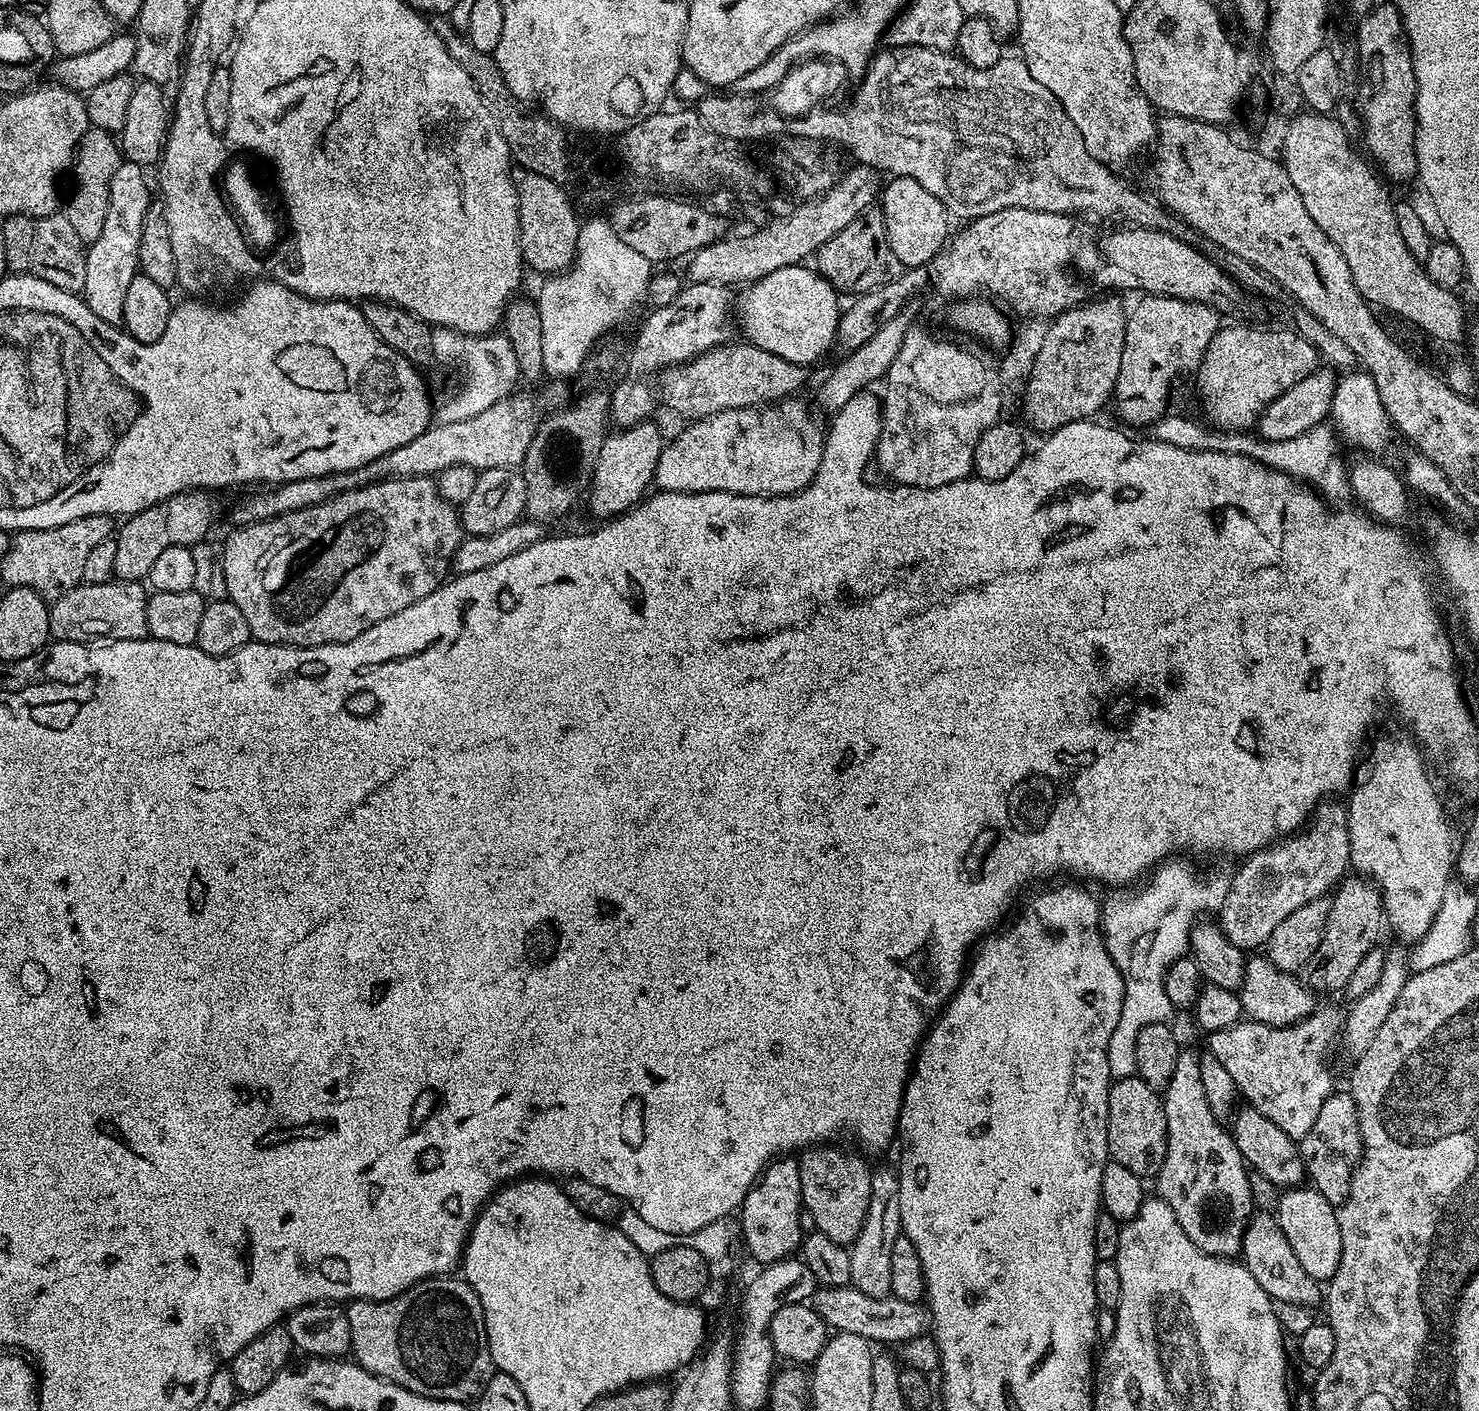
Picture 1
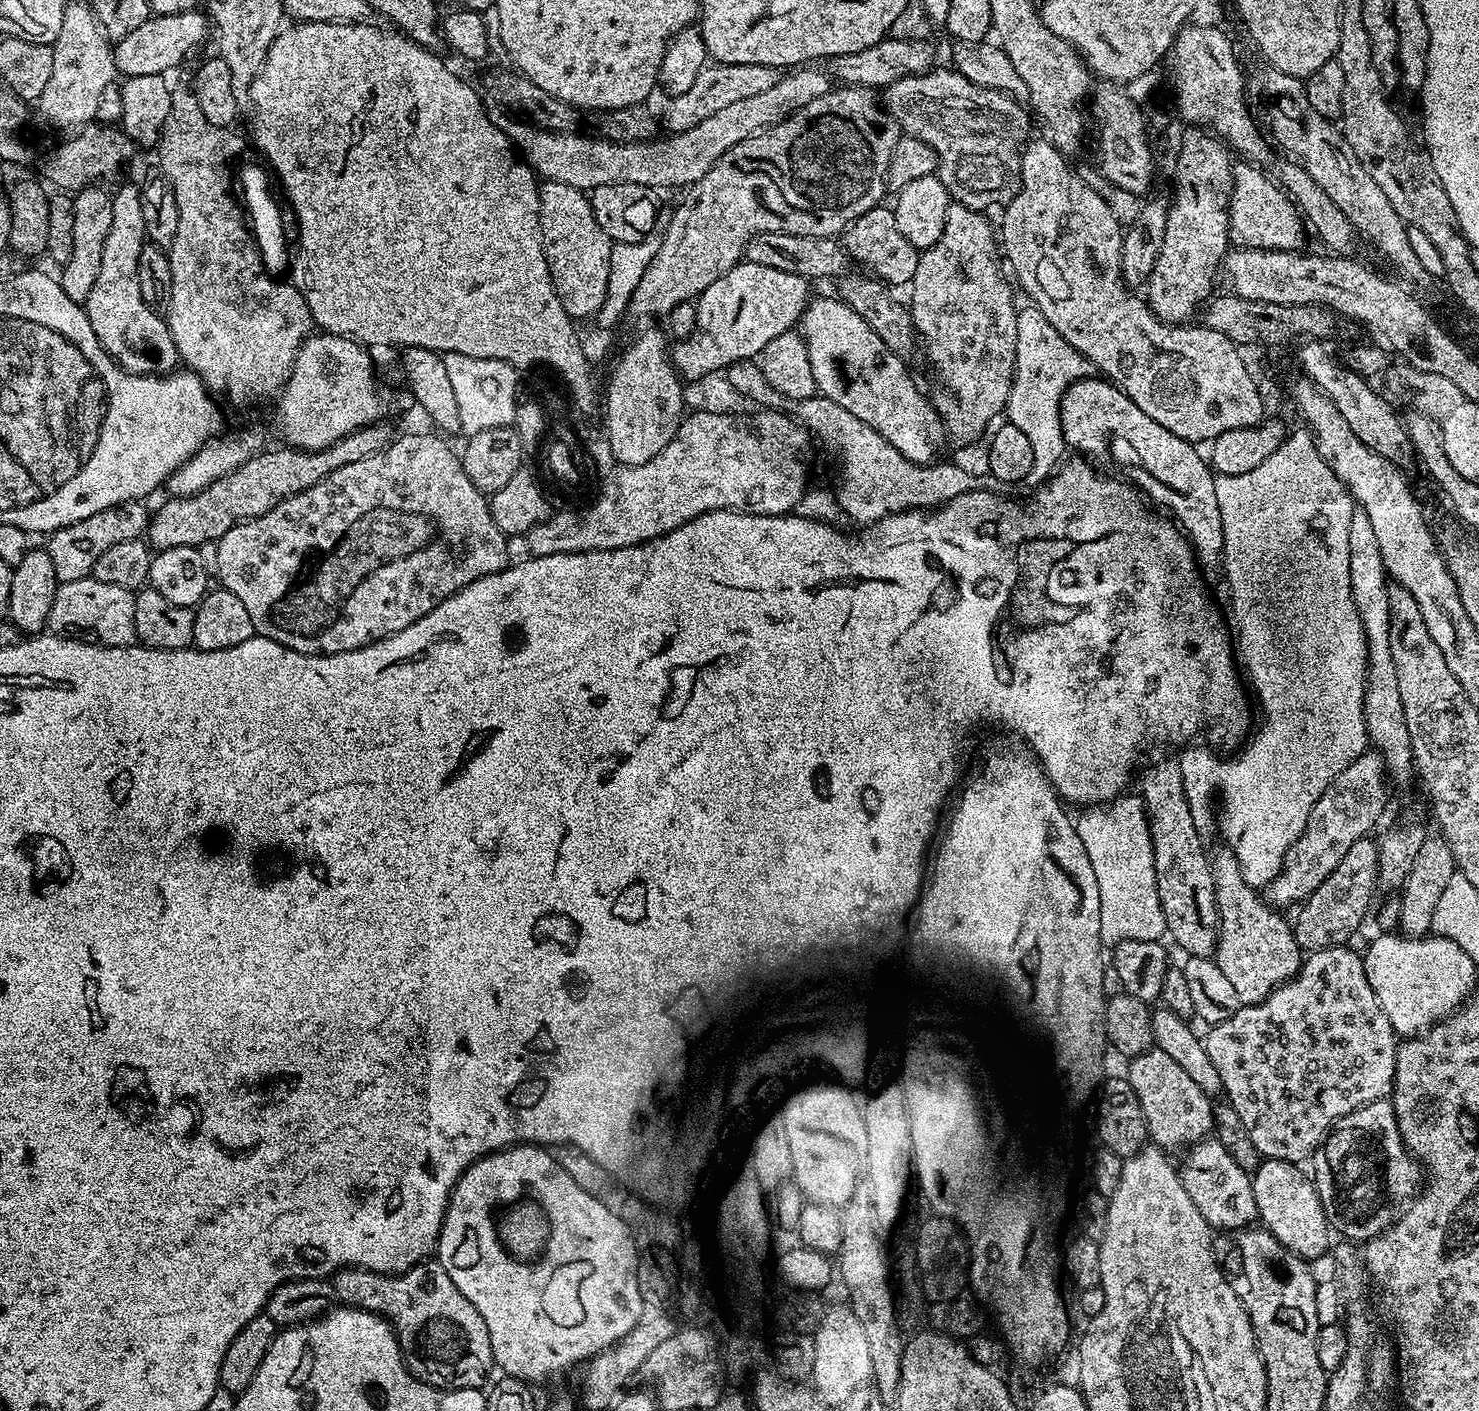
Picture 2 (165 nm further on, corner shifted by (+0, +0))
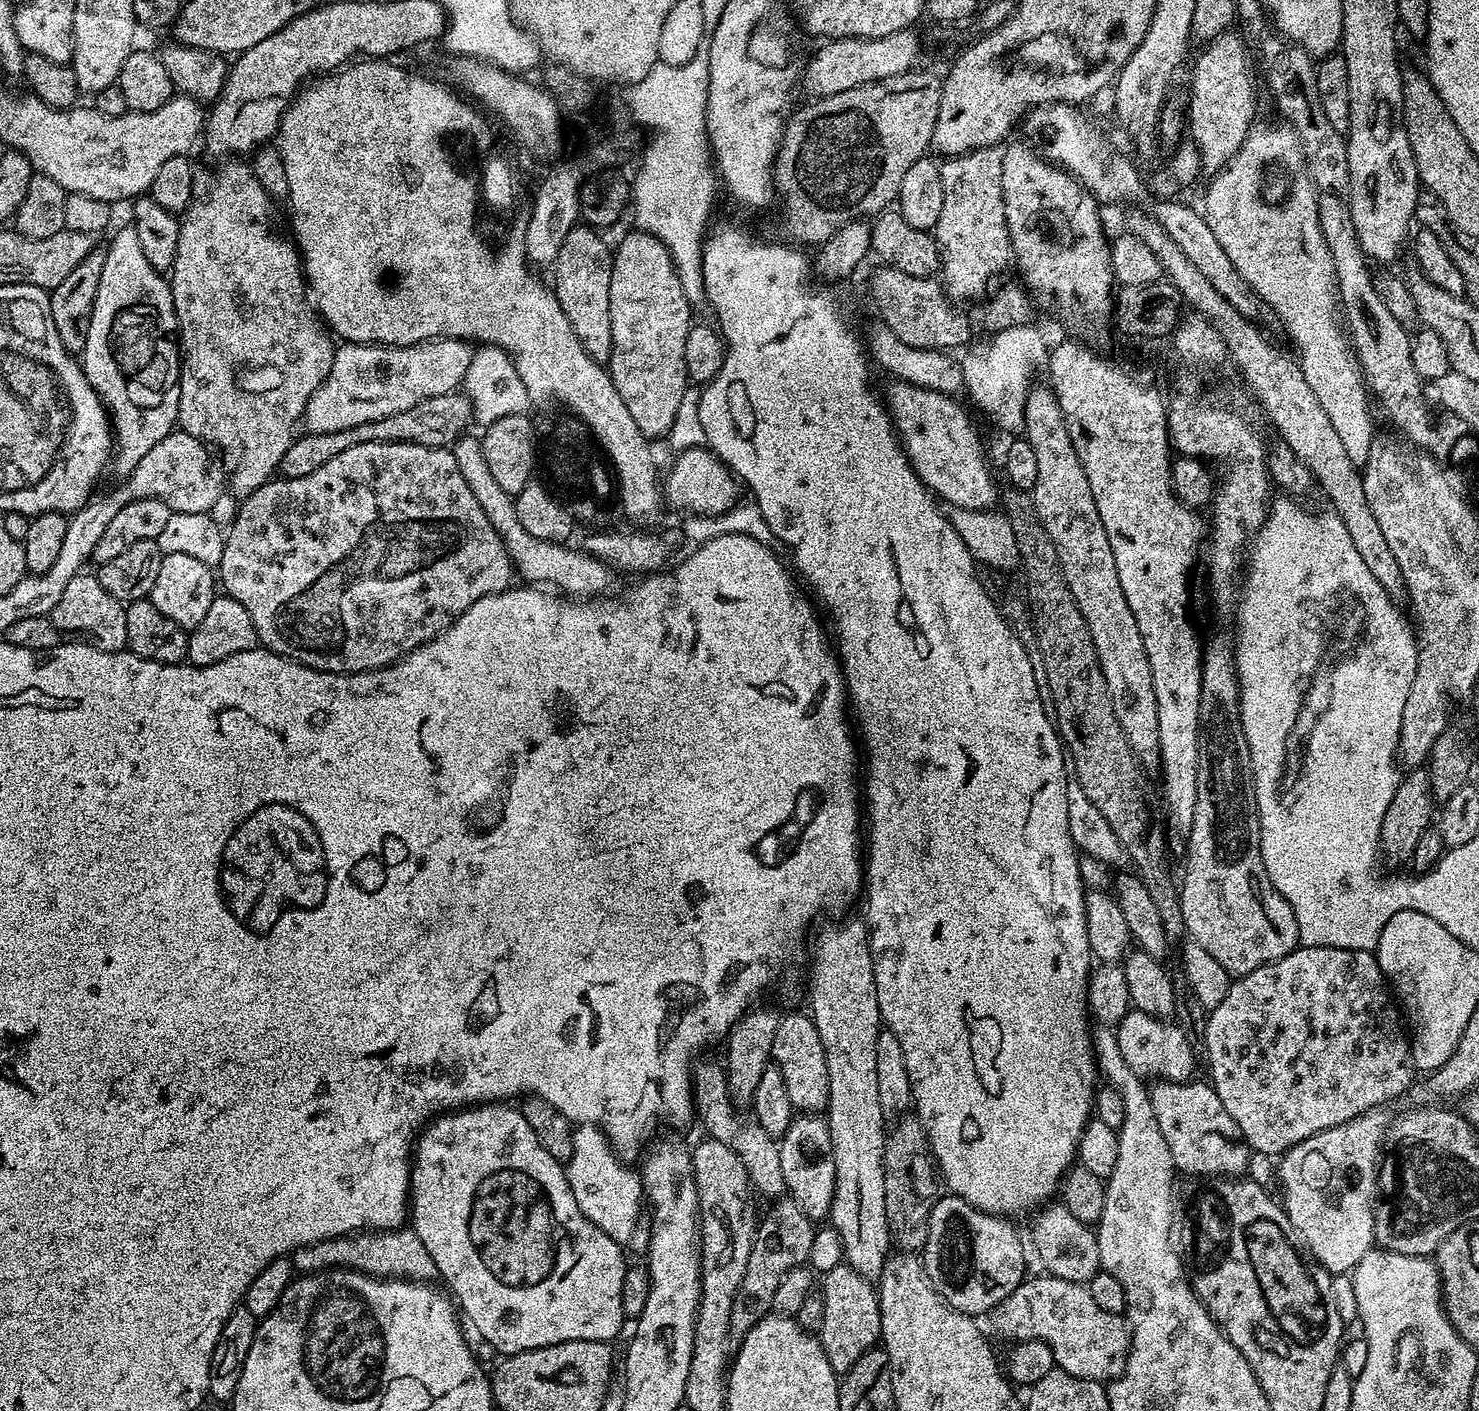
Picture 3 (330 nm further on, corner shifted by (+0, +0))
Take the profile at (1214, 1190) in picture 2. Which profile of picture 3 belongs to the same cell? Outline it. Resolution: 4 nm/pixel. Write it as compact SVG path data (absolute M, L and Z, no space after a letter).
M1199 1078L1187 1082L1157 1080L1150 1088L1150 1102L1154 1102L1154 1118L1158 1118L1158 1130L1162 1130L1162 1138L1170 1146L1170 1158L1174 1158L1177 1173L1211 1178L1236 1178L1247 1173L1250 1149L1242 1130L1238 1130L1238 1122L1226 1114L1226 1106L1222 1106L1222 1098L1218 1098L1211 1083L1203 1084Z

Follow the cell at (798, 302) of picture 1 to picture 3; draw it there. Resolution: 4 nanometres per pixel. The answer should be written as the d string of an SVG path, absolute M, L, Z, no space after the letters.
M899 379L892 382L886 395L892 426L900 437L912 469L929 492L941 501L946 500L953 509L991 509L998 500L998 485L988 469L984 444L971 418L954 401L951 395L920 388Z

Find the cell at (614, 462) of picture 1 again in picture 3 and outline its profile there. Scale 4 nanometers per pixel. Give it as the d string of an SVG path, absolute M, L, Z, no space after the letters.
M631 230L620 240L620 245L615 245L612 254L612 273L610 274L610 334L612 335L612 354L606 365L608 373L612 375L614 386L618 390L618 394L622 394L622 402L626 402L626 410L630 410L630 415L634 417L634 422L638 426L638 430L642 430L642 434L649 438L667 437L672 431L674 422L678 418L678 406L682 406L682 398L686 394L686 390L690 386L688 379L688 371L686 370L686 334L690 334L694 323L694 305L686 298L686 290L682 290L682 282L680 275L676 272L676 264L672 261L672 255L669 254L668 248L665 247L661 240L656 240L648 232L639 230Z

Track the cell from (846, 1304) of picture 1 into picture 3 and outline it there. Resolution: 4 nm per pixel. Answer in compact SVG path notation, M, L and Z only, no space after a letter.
M1039 1274L1029 1275L998 1306L992 1309L990 1319L992 1328L1000 1336L1005 1336L1009 1342L1017 1342L1030 1339L1041 1340L1053 1352L1053 1358L1059 1371L1066 1374L1074 1374L1083 1380L1098 1380L1111 1382L1122 1374L1128 1357L1128 1345L1130 1343L1130 1329L1123 1315L1115 1316L1106 1310L1102 1310L1090 1298L1090 1290L1082 1284L1066 1282L1066 1278Z

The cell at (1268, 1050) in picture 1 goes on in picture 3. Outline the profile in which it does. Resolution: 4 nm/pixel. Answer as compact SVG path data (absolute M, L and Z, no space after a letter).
M1297 946L1293 952L1286 954L1286 958L1278 958L1266 966L1258 966L1258 970L1250 974L1235 977L1228 985L1226 998L1222 998L1222 1002L1218 1002L1218 1006L1207 1013L1205 1040L1208 1051L1206 1064L1209 1074L1212 1075L1210 1083L1218 1098L1222 1098L1226 1114L1230 1114L1234 1122L1238 1122L1238 1130L1242 1130L1244 1141L1252 1152L1261 1152L1273 1158L1289 1152L1291 1148L1298 1146L1298 1142L1322 1130L1330 1130L1330 1126L1350 1122L1362 1114L1379 1109L1384 1106L1380 1104L1402 1095L1403 1092L1405 1095L1418 1076L1416 1067L1412 1065L1412 1045L1409 1033L1402 1023L1401 1009L1394 1003L1393 993L1384 979L1384 971L1378 966L1371 951L1346 950L1330 946L1313 948Z

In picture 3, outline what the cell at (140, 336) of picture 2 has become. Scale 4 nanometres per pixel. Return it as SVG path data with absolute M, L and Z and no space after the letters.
M131 226L120 228L112 236L112 241L106 244L106 262L102 266L102 278L98 281L98 298L94 298L94 314L90 314L90 334L86 334L86 346L82 353L82 367L84 377L90 382L90 386L104 401L104 407L108 409L112 434L114 437L114 455L110 461L111 467L116 467L117 477L128 476L138 462L151 450L153 446L158 446L162 438L166 438L177 427L178 421L178 398L180 397L180 365L182 363L182 349L178 339L178 329L176 326L176 311L172 301L171 283L142 255L142 246L138 239L138 230Z

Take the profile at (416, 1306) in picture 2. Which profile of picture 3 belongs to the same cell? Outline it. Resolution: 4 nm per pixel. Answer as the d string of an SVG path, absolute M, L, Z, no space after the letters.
M411 1226L391 1228L389 1232L365 1230L350 1236L335 1236L322 1242L302 1246L291 1257L293 1269L297 1273L327 1272L330 1268L349 1268L352 1272L365 1272L368 1276L381 1278L403 1278L417 1282L432 1282L438 1273L434 1258L418 1238L416 1229Z

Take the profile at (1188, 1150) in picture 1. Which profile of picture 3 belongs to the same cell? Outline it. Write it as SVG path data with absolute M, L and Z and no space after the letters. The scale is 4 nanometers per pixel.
M1129 1010L1126 1018L1115 1025L1118 1038L1118 1050L1122 1050L1122 1058L1130 1065L1130 1070L1148 1082L1169 1080L1170 1082L1187 1082L1193 1079L1198 1059L1191 1052L1187 1034L1179 1023L1168 1018L1151 1016L1145 1012Z

